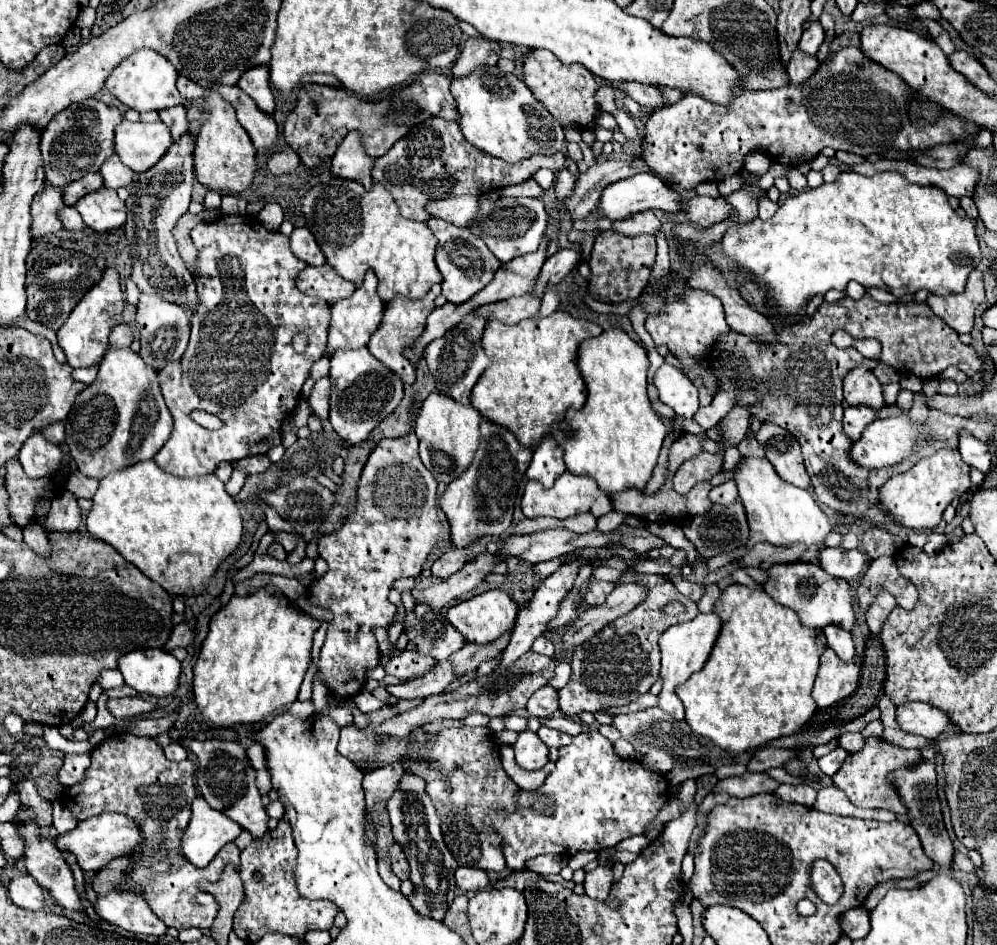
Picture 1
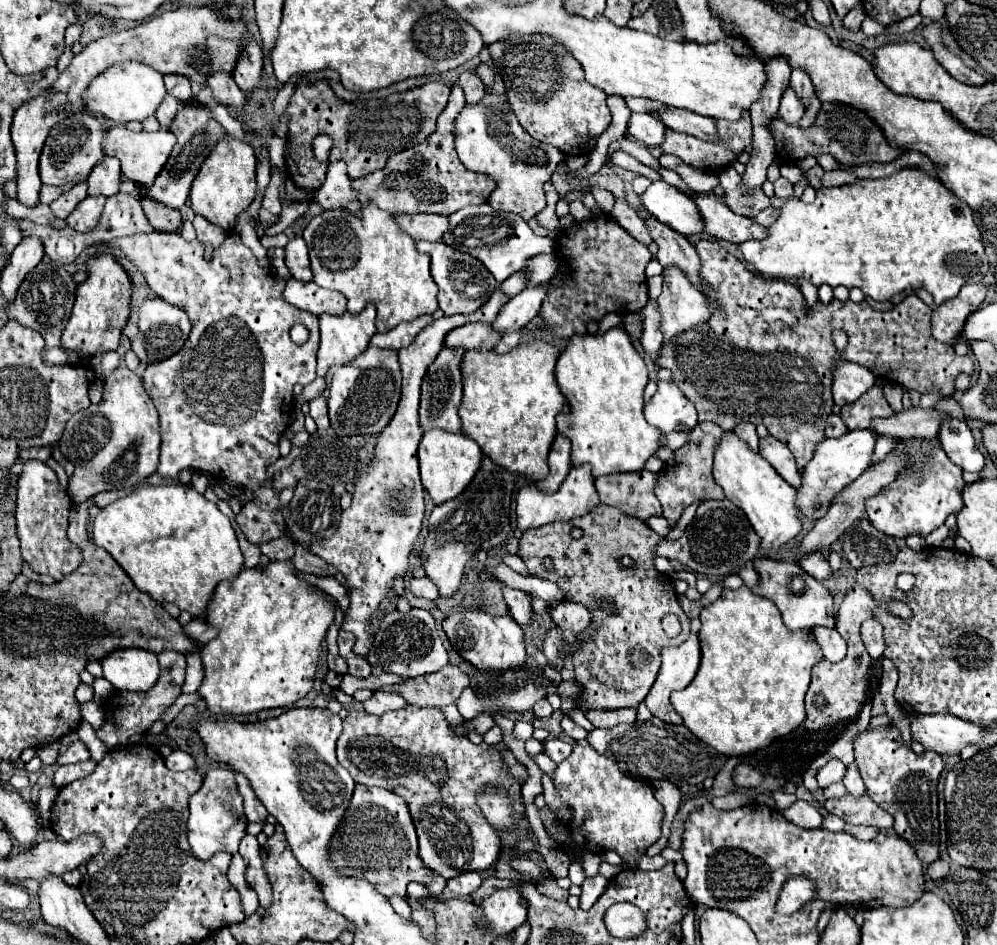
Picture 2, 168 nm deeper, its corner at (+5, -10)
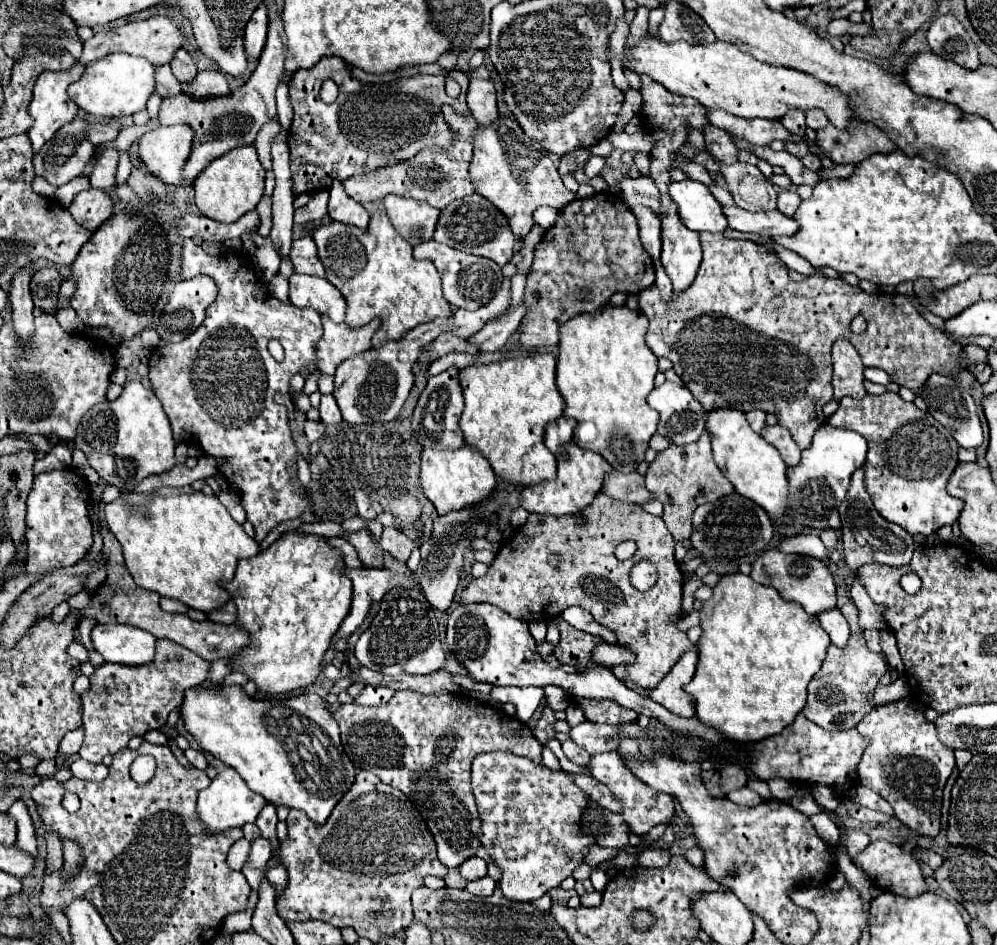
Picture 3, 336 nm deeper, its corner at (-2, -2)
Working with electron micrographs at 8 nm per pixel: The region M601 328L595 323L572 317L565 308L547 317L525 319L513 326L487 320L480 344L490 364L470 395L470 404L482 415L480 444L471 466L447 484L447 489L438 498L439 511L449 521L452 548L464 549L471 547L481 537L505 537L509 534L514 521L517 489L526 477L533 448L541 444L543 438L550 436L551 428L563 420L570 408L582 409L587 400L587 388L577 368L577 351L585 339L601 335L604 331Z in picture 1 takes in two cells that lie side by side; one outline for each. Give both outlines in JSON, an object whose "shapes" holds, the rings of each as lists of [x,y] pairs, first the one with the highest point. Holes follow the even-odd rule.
{"shapes":[[[[561,308],[547,317],[525,319],[519,324],[513,326],[506,326],[504,323],[500,323],[496,320],[487,320],[483,335],[481,336],[480,344],[487,357],[489,357],[490,364],[481,375],[481,378],[477,380],[475,386],[473,386],[470,395],[470,404],[472,407],[476,408],[476,411],[479,411],[482,418],[487,419],[487,421],[491,421],[491,423],[495,423],[495,425],[501,426],[504,430],[513,433],[517,442],[520,443],[521,446],[528,449],[537,447],[538,444],[541,444],[543,438],[550,436],[551,428],[563,420],[565,413],[570,408],[578,410],[583,408],[585,400],[587,400],[587,388],[585,387],[579,369],[577,368],[577,351],[579,350],[579,345],[581,342],[585,341],[585,339],[601,335],[601,332],[604,331],[601,328],[602,327],[599,327],[599,325],[595,325],[595,323],[572,317],[571,314],[567,313],[565,308]]],[[[482,418],[482,433],[478,451],[467,471],[447,484],[438,498],[441,514],[447,516],[450,525],[452,548],[472,546],[481,537],[509,534],[513,524],[513,508],[520,483],[526,477],[531,464],[532,450],[521,446],[513,433]]]]}

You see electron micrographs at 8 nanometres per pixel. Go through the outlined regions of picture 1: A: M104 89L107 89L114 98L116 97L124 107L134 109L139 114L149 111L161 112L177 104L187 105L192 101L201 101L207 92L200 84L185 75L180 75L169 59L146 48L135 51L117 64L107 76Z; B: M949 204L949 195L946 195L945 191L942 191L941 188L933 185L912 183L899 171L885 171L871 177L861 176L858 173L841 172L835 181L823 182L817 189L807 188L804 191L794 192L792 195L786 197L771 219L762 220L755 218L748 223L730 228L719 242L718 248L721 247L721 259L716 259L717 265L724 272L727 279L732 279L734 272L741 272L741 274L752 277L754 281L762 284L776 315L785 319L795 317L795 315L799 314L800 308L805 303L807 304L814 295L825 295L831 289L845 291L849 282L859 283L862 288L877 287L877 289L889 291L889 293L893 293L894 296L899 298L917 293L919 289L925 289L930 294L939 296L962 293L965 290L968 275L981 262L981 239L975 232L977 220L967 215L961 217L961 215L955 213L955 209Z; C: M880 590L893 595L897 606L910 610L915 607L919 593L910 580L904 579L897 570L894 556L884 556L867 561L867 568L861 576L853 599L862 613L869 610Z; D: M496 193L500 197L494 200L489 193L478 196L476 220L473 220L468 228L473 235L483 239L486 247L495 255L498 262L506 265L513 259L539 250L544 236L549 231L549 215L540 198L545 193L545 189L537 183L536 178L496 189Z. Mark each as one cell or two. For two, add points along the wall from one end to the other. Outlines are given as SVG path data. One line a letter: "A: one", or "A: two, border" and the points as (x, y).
A: two, border (179, 74), (175, 85), (178, 92), (187, 102)
B: one
C: one
D: two, border (500, 196), (520, 196), (539, 198)

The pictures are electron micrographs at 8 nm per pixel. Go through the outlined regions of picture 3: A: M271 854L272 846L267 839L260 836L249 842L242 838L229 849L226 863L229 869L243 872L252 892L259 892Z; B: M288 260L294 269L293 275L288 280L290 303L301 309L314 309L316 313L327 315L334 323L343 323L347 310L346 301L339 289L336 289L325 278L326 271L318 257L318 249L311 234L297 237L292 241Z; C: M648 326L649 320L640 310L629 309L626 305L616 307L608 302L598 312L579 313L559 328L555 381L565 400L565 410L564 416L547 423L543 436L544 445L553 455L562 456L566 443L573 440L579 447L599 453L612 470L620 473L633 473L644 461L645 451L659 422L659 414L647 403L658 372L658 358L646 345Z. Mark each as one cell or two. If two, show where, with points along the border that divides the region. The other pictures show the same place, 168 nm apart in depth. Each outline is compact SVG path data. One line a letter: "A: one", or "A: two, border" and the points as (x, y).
A: two, border (250, 842), (246, 861), (241, 868), (242, 871)
B: two, border (293, 272), (309, 274), (324, 277)
C: two, border (563, 416), (569, 416), (576, 421), (572, 432), (572, 439)

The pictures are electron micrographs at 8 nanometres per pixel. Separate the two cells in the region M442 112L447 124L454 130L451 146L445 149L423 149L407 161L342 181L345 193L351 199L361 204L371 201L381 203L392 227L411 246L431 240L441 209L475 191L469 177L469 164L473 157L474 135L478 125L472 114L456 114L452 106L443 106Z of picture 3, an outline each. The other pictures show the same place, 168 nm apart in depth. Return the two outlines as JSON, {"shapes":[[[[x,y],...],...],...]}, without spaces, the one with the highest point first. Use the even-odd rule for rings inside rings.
{"shapes":[[[[443,106],[442,112],[447,124],[454,130],[451,146],[445,149],[423,149],[407,161],[381,167],[364,175],[348,177],[342,181],[345,193],[361,204],[371,201],[381,203],[383,197],[392,194],[427,203],[438,210],[444,209],[452,201],[472,195],[475,188],[469,177],[469,164],[473,157],[474,135],[478,125],[472,114],[456,114],[452,106]]],[[[392,194],[383,197],[381,205],[392,227],[411,246],[433,237],[440,210],[432,205]]]]}

